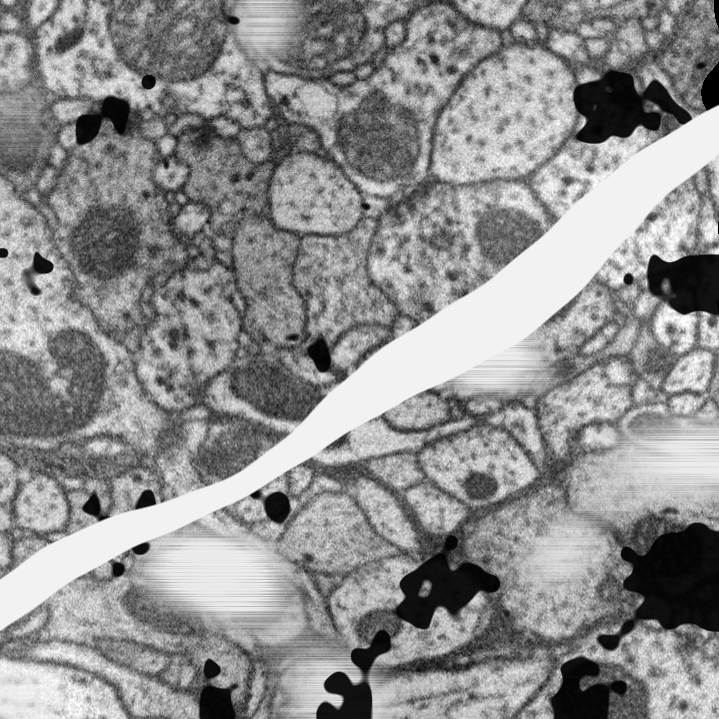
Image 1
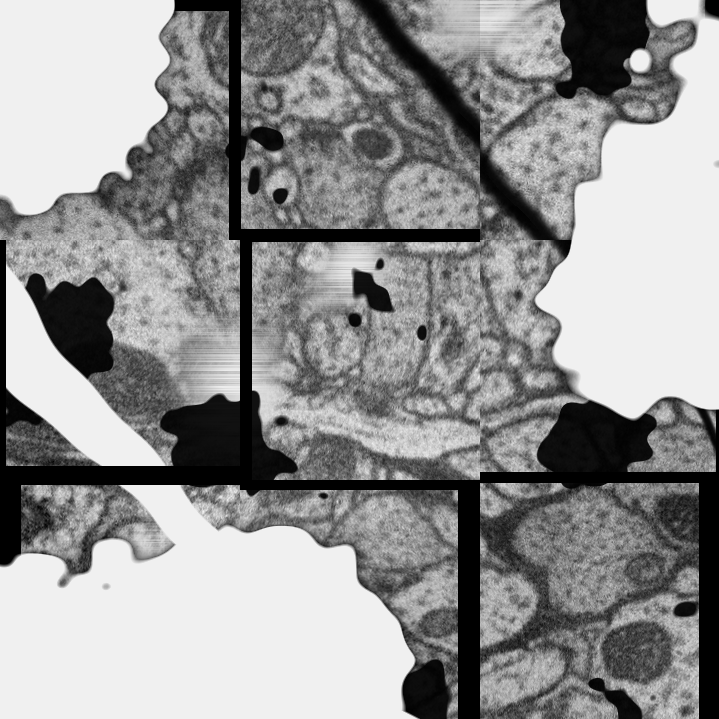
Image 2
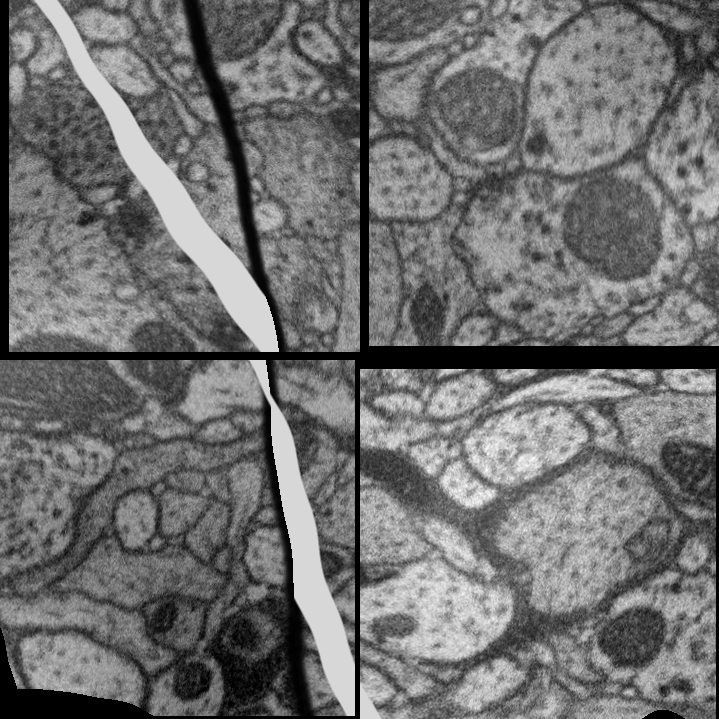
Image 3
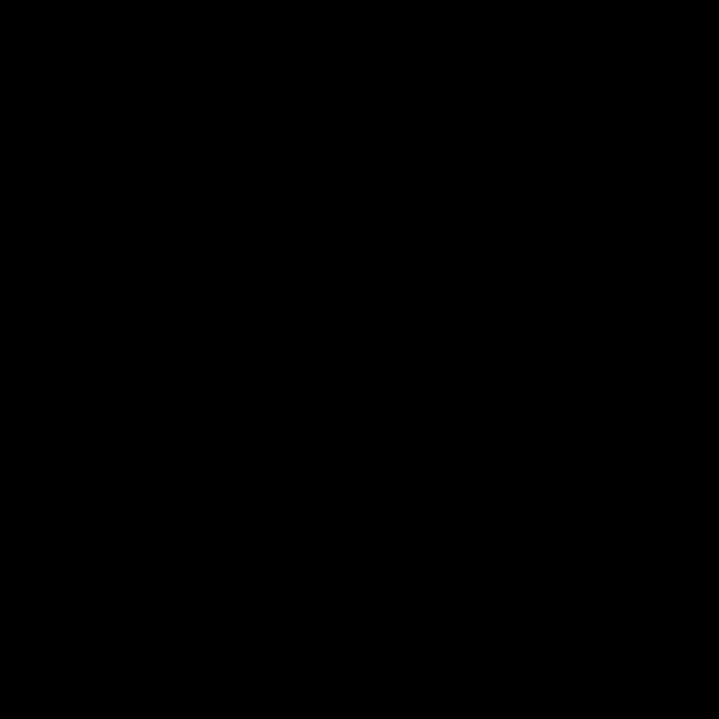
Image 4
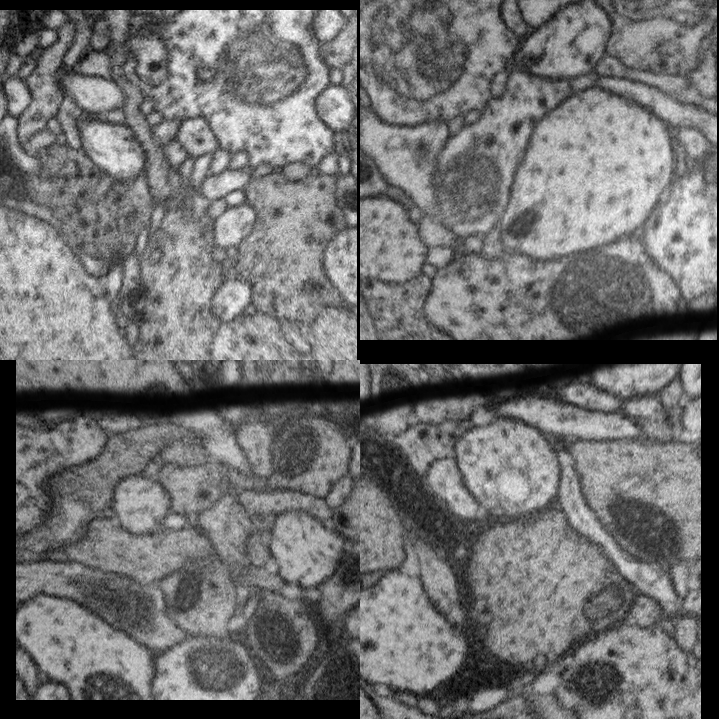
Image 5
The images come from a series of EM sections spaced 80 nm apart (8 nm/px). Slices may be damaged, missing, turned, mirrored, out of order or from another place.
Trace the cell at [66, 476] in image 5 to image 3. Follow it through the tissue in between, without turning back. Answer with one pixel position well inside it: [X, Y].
[140, 469]

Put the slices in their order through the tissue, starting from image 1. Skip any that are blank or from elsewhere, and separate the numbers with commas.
1, 2, 3, 5

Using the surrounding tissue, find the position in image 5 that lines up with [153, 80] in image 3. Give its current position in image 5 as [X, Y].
[128, 147]

